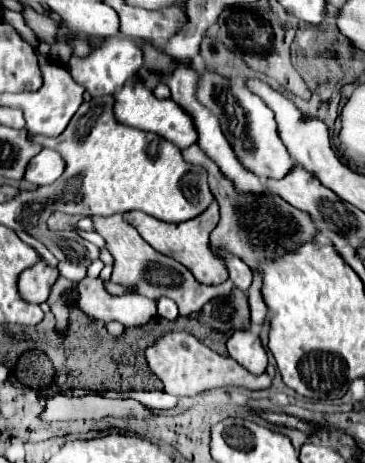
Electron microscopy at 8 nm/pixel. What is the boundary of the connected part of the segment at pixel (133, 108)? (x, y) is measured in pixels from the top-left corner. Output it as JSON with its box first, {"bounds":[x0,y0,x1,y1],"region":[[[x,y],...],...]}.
{"bounds":[113,76,197,148],"region":[[[131,76],[113,98],[115,98],[113,114],[117,122],[145,130],[145,132],[155,132],[157,136],[173,142],[179,148],[187,148],[189,144],[195,144],[197,134],[195,134],[193,120],[189,118],[189,114],[185,114],[173,100],[157,100],[153,92],[141,82],[139,76]]]}

